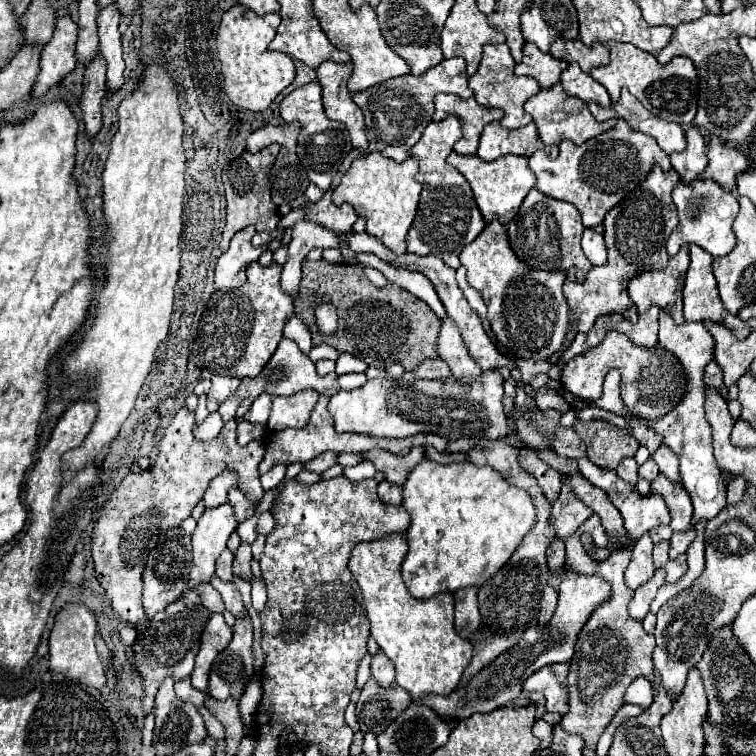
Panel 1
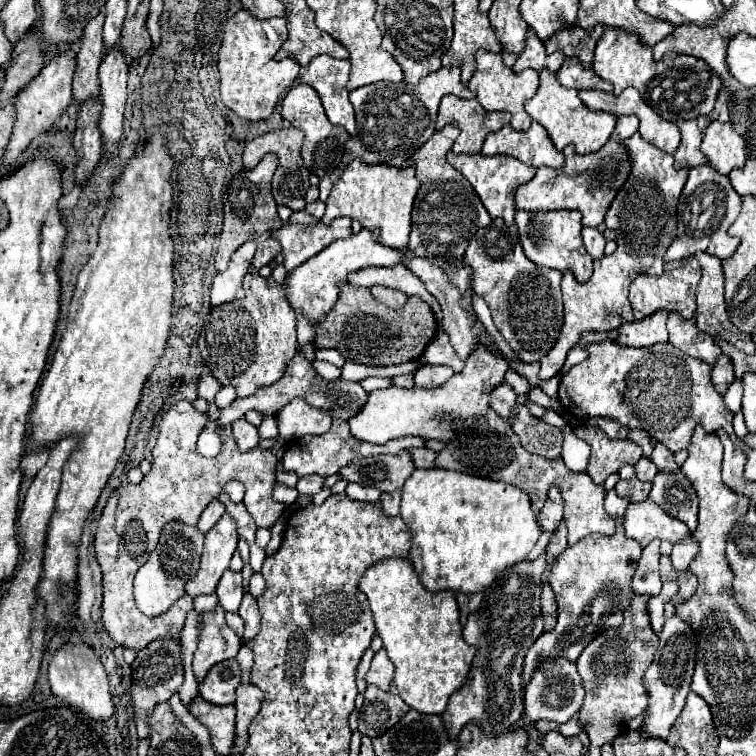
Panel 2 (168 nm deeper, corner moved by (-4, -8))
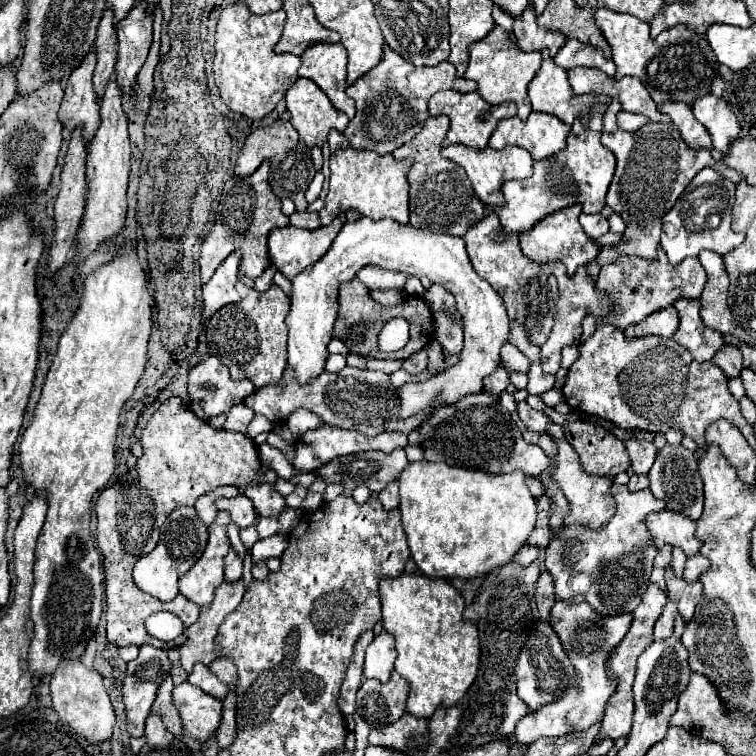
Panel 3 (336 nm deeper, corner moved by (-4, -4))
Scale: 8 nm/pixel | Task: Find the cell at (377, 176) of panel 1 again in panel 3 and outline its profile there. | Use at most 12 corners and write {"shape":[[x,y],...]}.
{"shape":[[346,148],[330,158],[322,226],[358,210],[409,223],[408,162]]}

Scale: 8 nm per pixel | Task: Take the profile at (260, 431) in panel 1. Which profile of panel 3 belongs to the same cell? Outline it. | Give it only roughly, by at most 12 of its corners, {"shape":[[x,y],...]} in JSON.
{"shape":[[244,404],[232,406],[224,428],[246,432],[254,412]]}

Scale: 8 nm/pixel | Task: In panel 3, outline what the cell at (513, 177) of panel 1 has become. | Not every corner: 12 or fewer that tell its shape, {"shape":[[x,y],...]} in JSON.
{"shape":[[442,148],[466,170],[476,196],[504,206],[504,182],[530,178],[532,156],[504,150]]}

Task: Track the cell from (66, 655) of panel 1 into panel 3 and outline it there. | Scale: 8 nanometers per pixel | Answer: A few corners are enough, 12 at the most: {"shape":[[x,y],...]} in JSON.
{"shape":[[62,660],[52,706],[70,734],[106,740],[114,708],[104,678]]}

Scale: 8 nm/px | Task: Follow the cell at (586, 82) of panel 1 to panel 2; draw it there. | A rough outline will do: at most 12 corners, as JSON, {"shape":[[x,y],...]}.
{"shape":[[566,58],[556,72],[566,88],[612,92],[578,58]]}

